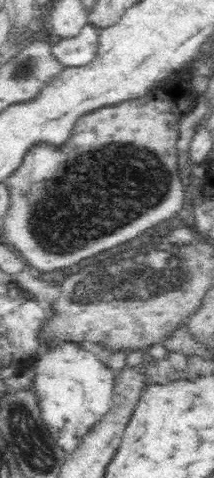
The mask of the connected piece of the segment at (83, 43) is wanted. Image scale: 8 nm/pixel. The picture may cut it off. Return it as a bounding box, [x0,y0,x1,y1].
[52,21,100,67]

